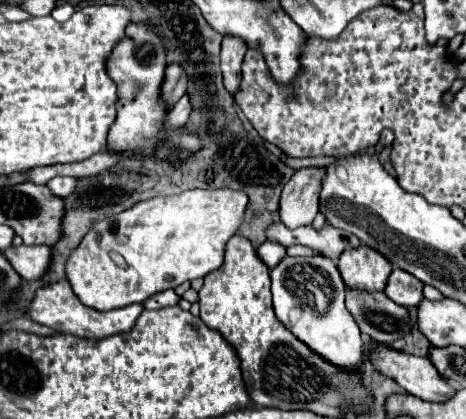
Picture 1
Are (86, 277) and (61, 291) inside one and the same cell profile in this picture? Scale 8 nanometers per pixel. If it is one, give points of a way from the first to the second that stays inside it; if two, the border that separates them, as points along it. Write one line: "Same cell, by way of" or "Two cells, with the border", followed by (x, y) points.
Two cells, with the border (66, 277), (74, 289), (74, 294), (86, 306), (90, 306), (94, 310), (107, 312), (125, 308), (135, 303), (143, 303)

